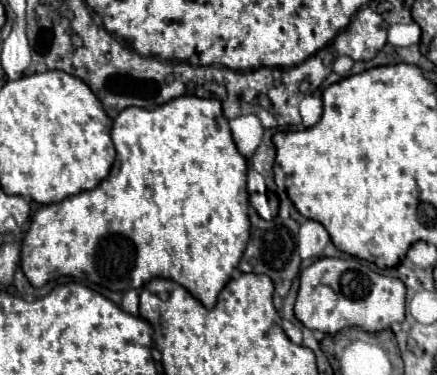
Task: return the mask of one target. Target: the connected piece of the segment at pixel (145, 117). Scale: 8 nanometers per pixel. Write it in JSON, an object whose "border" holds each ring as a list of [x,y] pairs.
{"border":[[[183,95],[183,97],[177,97],[153,111],[147,111],[141,107],[127,107],[113,121],[111,139],[117,149],[117,157],[115,157],[109,177],[99,187],[95,187],[91,191],[83,191],[73,197],[67,197],[67,199],[53,203],[53,205],[45,205],[35,213],[31,227],[25,233],[23,243],[21,243],[21,269],[23,269],[25,277],[29,279],[29,283],[33,287],[43,287],[47,281],[67,275],[67,277],[75,277],[75,279],[87,279],[95,285],[101,285],[111,291],[121,291],[121,293],[125,289],[139,289],[155,277],[163,277],[163,279],[171,279],[175,283],[181,283],[195,299],[199,299],[205,307],[211,309],[217,303],[217,295],[231,279],[233,269],[239,265],[239,259],[241,259],[245,245],[249,241],[247,159],[237,151],[237,147],[233,143],[229,123],[221,111],[221,103],[217,99],[197,99],[193,95]]]}

